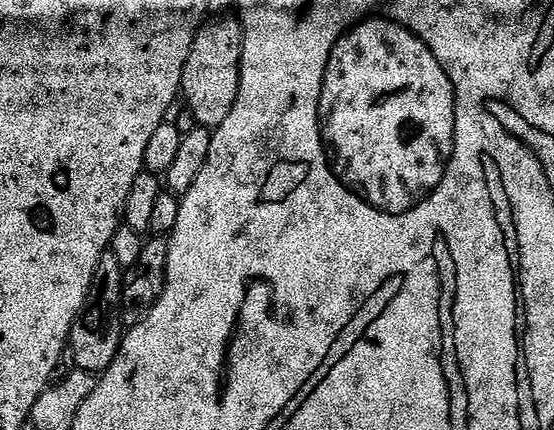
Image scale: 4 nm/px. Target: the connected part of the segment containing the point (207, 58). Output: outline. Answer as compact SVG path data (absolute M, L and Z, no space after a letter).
M215 18L215 21L204 23L199 31L195 33L195 41L189 50L189 58L183 67L183 82L181 85L181 96L196 116L199 126L212 130L221 126L225 118L233 110L239 93L239 68L243 64L243 26L238 19L223 20L227 18Z

